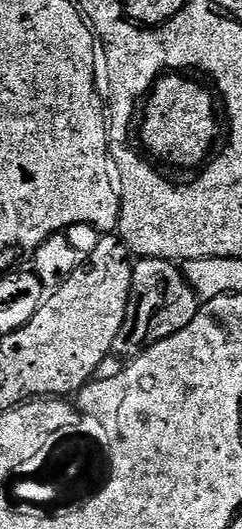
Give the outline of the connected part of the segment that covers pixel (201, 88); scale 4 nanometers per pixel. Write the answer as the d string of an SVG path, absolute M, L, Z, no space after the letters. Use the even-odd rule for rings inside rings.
M164 73L155 80L145 99L147 108L144 111L142 108L141 111L143 124L139 127L139 135L143 138L144 148L142 147L142 150L152 160L158 161L160 164L168 163L171 167L195 167L194 169L199 169L208 162L209 156L216 150L215 142L218 139L220 142L219 123L221 127L221 111L217 106L216 92L206 82L203 82L204 84L198 83L197 80L190 79L190 77L195 78L187 73Z

